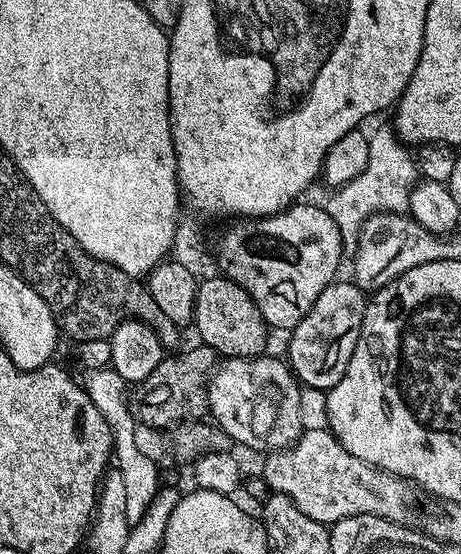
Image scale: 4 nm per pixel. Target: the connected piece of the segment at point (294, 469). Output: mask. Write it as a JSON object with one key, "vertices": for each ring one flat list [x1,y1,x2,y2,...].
{"vertices":[[327,427,305,428,300,438,290,447,269,452,265,457,268,457,264,461,262,472,265,486,271,492,286,495,294,503,294,507,302,511,302,515,310,515,310,519,323,525,331,527,337,521,350,519,350,515,378,515,378,519,390,519,399,525,412,527,420,517,420,509,416,506,417,490,411,481,407,481,405,477,396,477,385,469,375,469,355,455,350,455,350,451,346,451,346,447,338,443,332,430]]}

